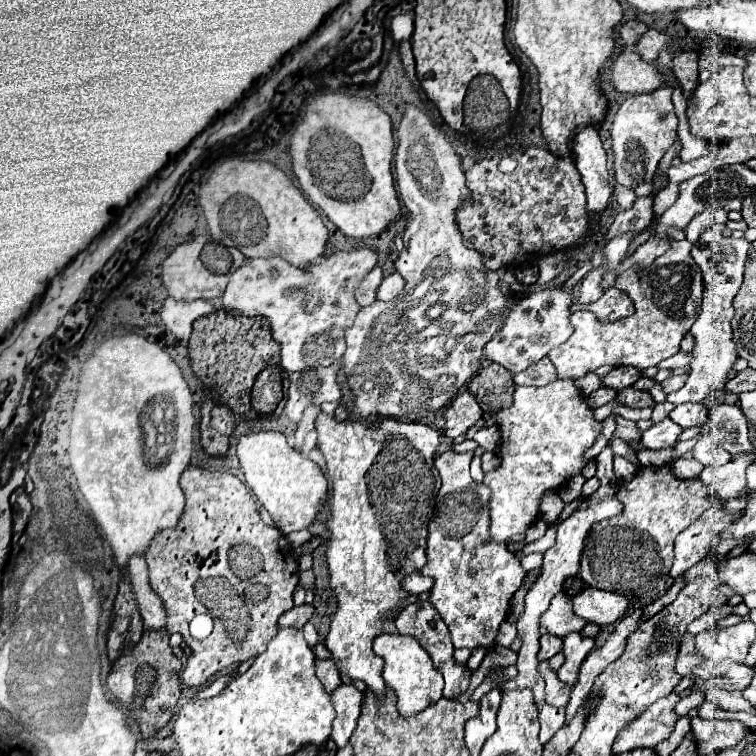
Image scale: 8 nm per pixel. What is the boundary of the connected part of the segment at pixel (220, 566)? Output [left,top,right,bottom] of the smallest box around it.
[144,466,298,686]

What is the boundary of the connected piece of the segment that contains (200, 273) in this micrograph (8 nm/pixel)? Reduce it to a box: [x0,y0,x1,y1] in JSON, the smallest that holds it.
[162,234,228,300]

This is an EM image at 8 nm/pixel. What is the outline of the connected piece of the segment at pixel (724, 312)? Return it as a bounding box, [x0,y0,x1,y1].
[666,238,750,404]

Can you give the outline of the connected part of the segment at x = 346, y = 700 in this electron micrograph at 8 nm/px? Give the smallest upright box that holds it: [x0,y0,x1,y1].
[332,684,362,748]

